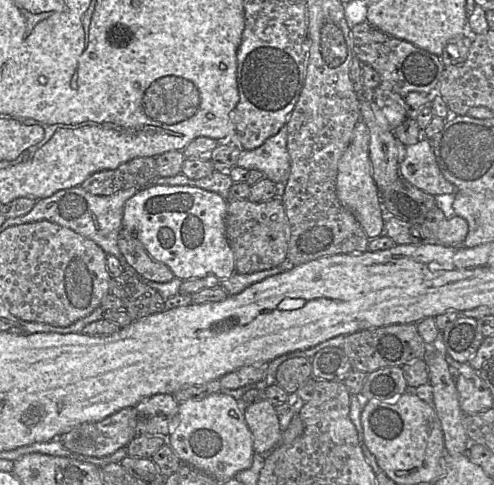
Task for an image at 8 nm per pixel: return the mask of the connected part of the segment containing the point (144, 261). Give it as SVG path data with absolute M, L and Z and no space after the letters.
M124 227L119 231L118 245L129 265L144 280L165 283L175 277L166 264L155 260L136 236Z

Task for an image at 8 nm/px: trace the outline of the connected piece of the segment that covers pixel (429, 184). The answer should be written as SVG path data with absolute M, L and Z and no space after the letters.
M420 139L416 144L405 147L406 155L399 167L399 174L409 183L418 189L433 196L453 195L456 193L456 187L447 181L442 175L433 153L429 140Z

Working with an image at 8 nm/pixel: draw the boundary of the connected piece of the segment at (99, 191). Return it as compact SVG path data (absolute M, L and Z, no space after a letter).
M138 157L129 160L112 170L102 170L89 176L81 185L84 190L99 196L112 195L130 188L145 188L151 185L159 176L155 157Z

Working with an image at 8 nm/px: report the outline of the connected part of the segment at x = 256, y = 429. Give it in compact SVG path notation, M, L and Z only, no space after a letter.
M265 397L247 404L244 417L253 435L254 451L266 455L277 446L282 430L274 405Z

